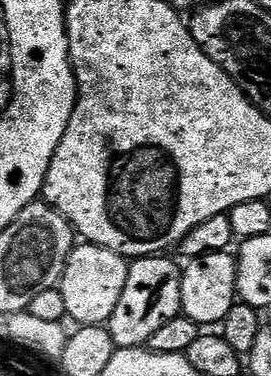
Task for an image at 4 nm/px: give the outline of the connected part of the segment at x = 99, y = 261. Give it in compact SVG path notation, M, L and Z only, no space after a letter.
M89 244L75 245L60 283L66 318L78 326L100 326L109 323L112 312L116 312L120 292L124 292L124 280L128 280L129 271L127 259L108 248Z

